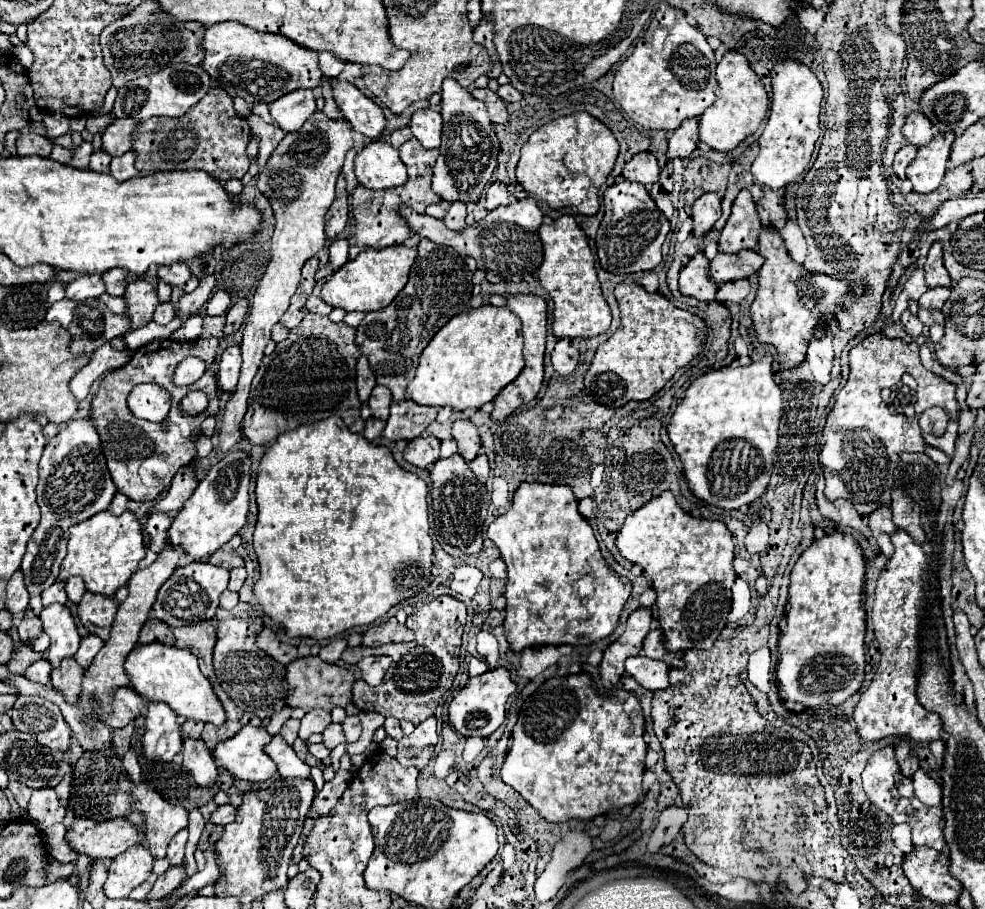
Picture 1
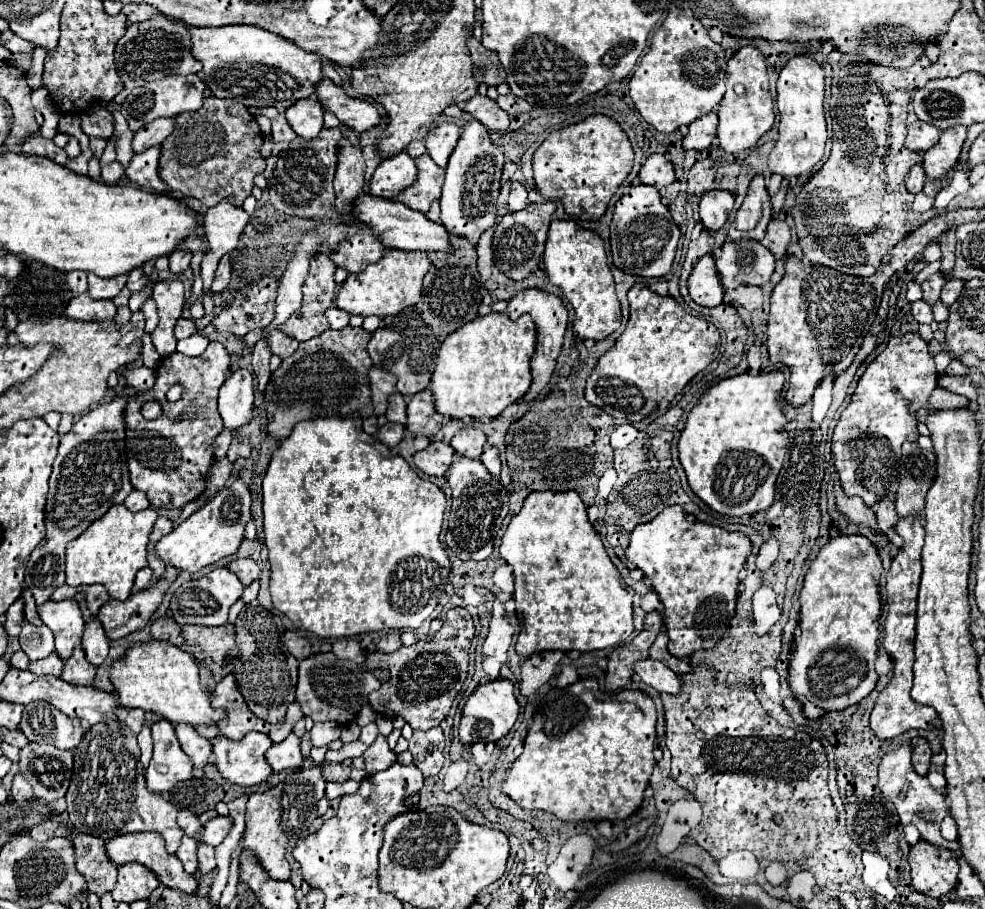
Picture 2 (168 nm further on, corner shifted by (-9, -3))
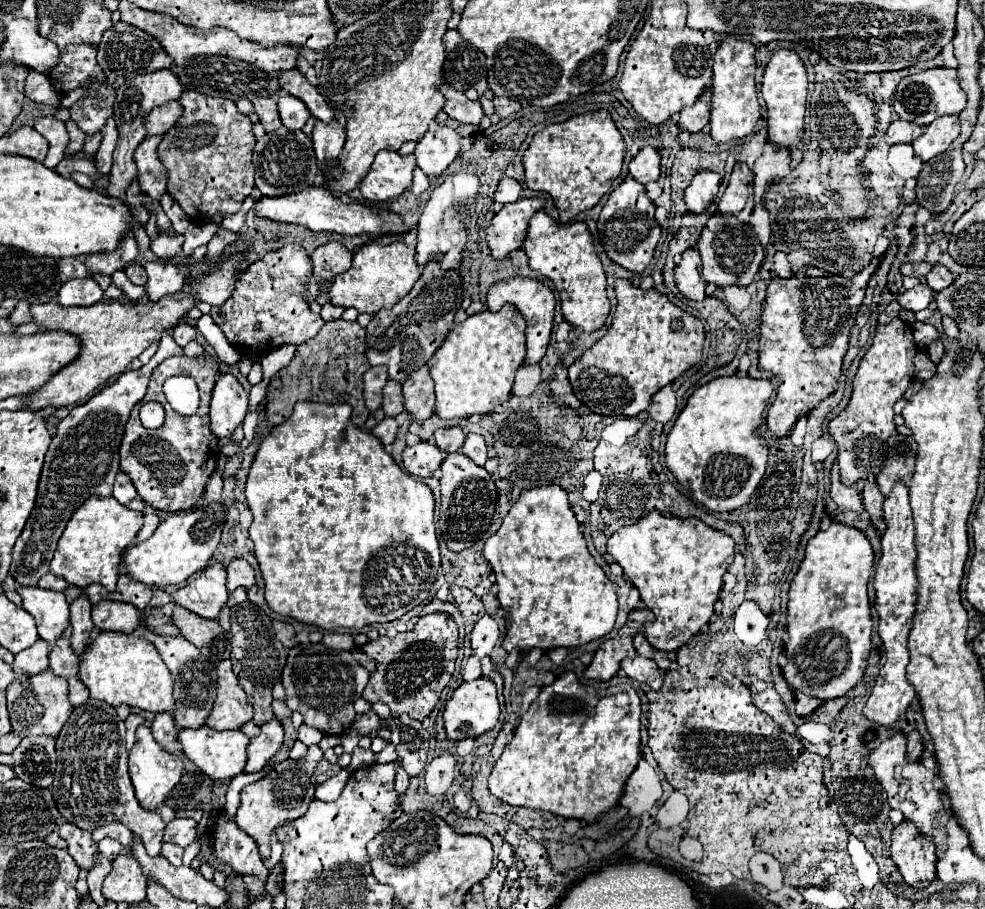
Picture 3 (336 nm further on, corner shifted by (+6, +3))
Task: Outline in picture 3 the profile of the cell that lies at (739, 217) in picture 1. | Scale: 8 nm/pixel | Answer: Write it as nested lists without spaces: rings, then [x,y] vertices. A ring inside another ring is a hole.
[[[736,163],[730,183],[718,203],[718,213],[722,217],[726,215],[740,215],[744,209],[750,211],[752,203],[752,171],[746,163]]]

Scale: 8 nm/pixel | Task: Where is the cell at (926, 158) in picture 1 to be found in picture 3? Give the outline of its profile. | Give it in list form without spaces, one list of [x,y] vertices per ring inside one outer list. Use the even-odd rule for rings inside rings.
[[[944,115],[936,121],[932,121],[924,133],[912,143],[914,153],[922,159],[928,161],[936,155],[940,155],[942,151],[948,149],[948,145],[958,137],[960,133],[960,121],[956,115]]]

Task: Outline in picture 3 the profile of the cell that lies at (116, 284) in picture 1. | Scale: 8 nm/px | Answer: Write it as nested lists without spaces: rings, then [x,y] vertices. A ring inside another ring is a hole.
[[[130,263],[126,269],[124,269],[124,273],[126,273],[126,277],[134,283],[134,285],[146,285],[146,271],[144,271],[144,267],[140,265],[140,263]]]

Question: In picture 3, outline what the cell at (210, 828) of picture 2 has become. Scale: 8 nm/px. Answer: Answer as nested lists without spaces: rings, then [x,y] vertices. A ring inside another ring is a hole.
[[[174,819],[166,825],[164,841],[172,841],[180,847],[190,845],[198,837],[198,823],[194,819]]]

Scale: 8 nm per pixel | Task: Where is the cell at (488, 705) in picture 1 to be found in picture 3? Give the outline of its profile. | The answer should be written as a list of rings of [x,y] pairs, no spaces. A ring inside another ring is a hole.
[[[480,677],[468,683],[462,683],[454,695],[448,699],[446,709],[444,709],[444,727],[446,727],[446,737],[452,741],[460,741],[466,737],[480,737],[482,733],[494,729],[500,717],[500,703],[496,695],[496,685],[494,681]]]

